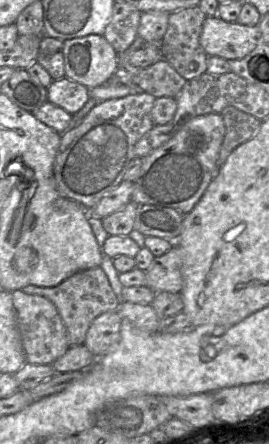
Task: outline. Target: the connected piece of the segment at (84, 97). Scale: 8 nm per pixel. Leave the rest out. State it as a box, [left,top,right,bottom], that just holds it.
[47,77,90,115]

